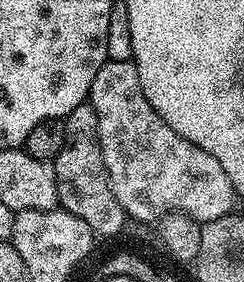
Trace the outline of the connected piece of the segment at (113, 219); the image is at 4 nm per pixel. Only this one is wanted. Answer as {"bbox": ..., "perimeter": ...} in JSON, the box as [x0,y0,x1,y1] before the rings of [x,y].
{"bbox":[55,104,126,239],"perimeter":[[[91,104],[74,108],[68,117],[63,119],[66,128],[66,140],[62,144],[62,152],[58,152],[55,160],[56,187],[60,197],[59,209],[78,216],[86,224],[90,224],[93,235],[97,239],[112,238],[126,223],[126,215],[122,204],[112,191],[112,185],[106,172],[106,164],[102,160],[102,148],[98,136],[98,116]]]}

